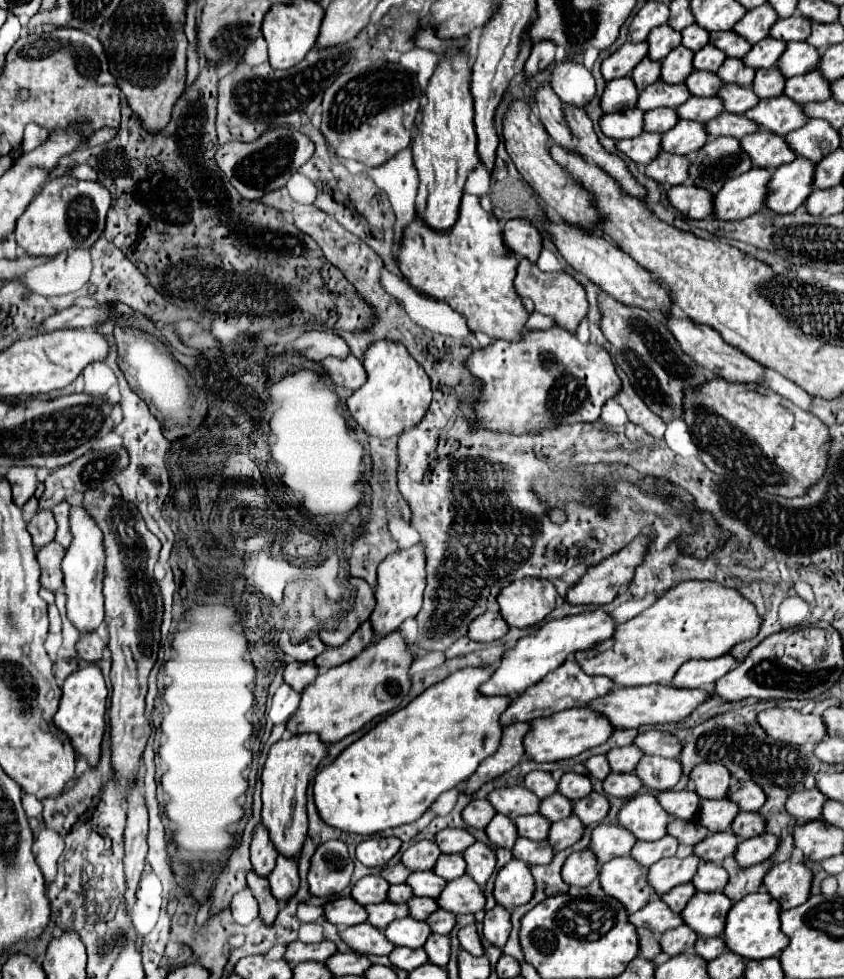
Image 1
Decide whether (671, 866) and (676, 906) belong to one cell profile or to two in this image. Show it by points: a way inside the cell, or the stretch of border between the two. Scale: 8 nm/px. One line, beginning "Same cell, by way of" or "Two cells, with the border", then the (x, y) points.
Two cells, with the border (659, 897), (664, 895), (664, 893), (670, 892), (674, 887), (677, 887), (678, 885), (683, 885), (684, 883), (692, 882)

